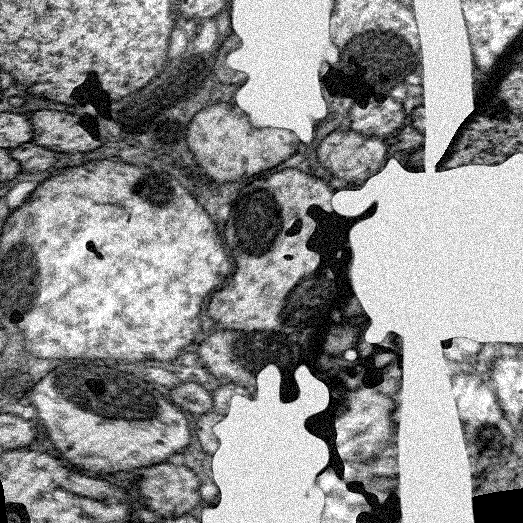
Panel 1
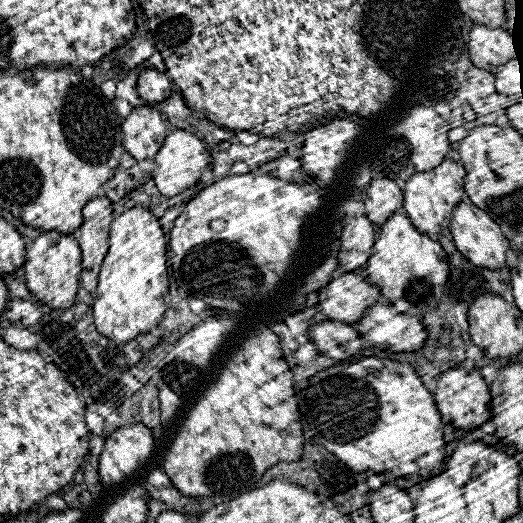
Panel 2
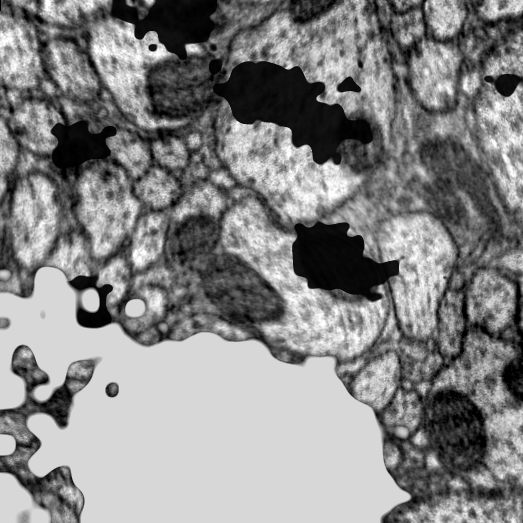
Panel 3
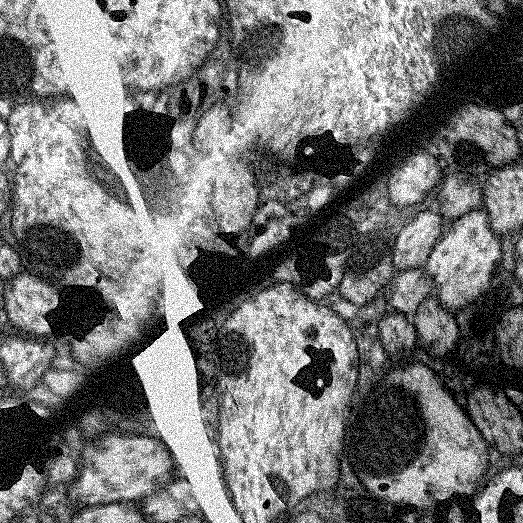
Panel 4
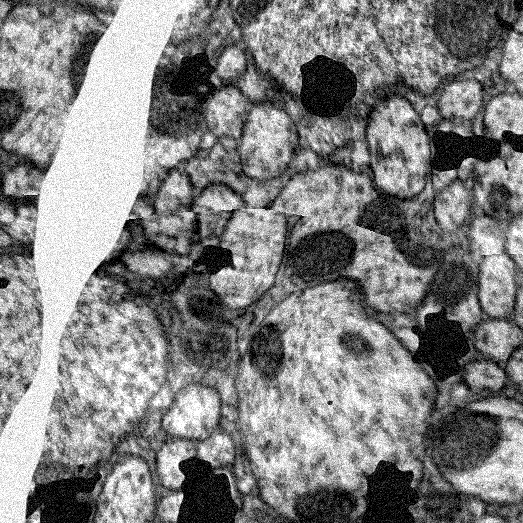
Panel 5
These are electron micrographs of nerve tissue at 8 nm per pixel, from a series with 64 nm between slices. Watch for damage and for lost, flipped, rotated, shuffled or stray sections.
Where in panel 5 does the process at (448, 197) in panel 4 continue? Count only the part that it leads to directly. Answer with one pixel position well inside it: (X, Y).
(487, 240)

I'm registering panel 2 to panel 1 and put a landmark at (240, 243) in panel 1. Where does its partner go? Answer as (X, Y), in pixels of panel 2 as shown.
(238, 294)

